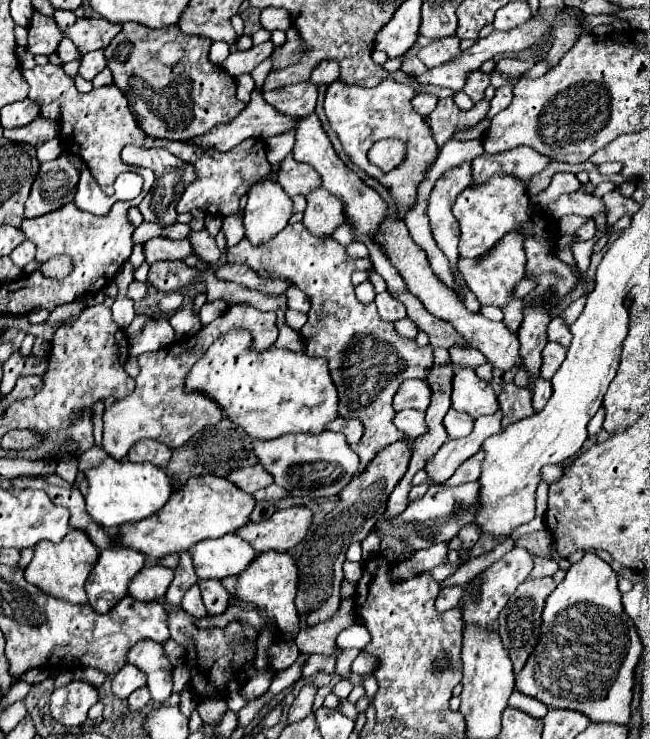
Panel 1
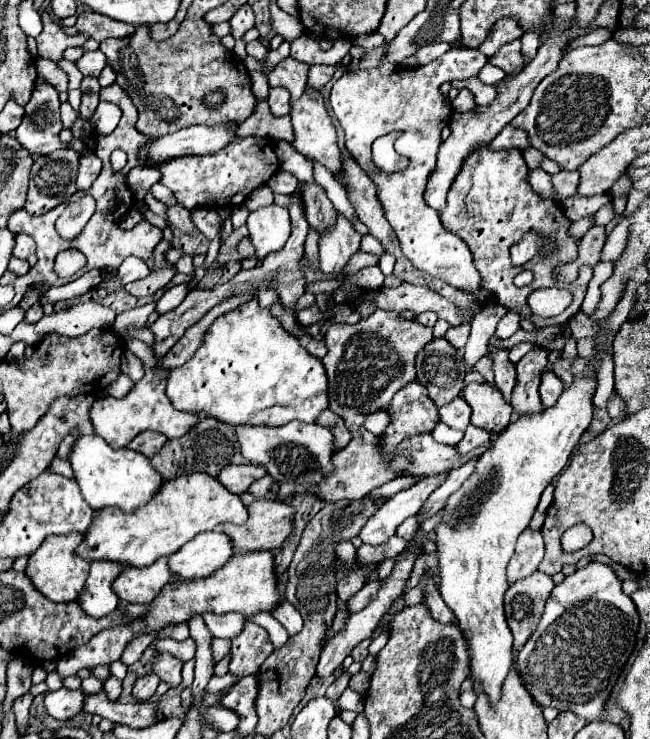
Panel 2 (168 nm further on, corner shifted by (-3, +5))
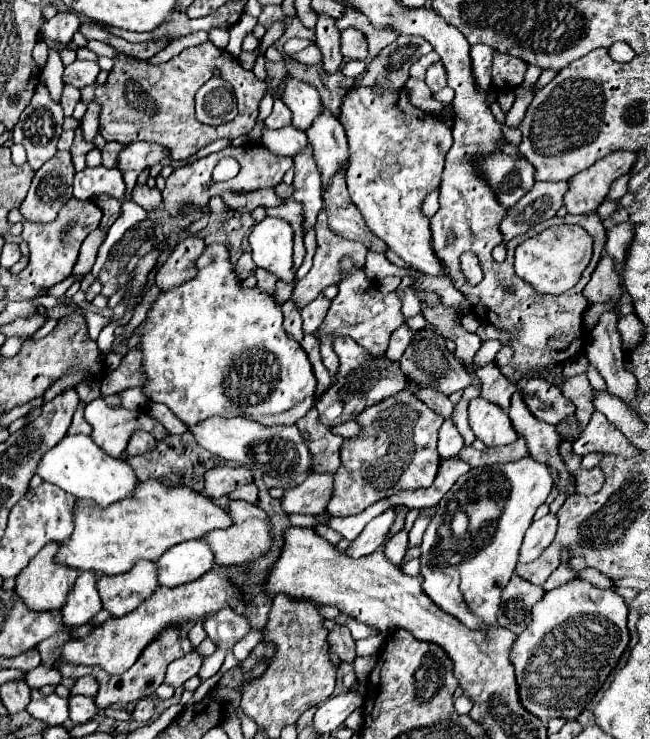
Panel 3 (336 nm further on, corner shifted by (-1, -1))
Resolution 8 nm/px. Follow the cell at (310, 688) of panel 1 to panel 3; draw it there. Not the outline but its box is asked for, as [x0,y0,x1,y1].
[409,514,431,546]

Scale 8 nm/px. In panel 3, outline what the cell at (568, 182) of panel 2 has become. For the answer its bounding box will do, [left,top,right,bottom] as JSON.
[499,182,565,242]

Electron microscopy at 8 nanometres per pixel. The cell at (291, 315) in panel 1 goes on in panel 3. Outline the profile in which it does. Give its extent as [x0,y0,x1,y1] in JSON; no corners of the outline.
[301,294,331,334]

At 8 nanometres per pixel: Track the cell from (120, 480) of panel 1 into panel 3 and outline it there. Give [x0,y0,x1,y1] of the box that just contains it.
[35,434,137,506]

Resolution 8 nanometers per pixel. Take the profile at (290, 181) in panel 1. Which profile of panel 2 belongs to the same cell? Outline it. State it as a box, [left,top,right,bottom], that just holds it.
[297,182,337,232]

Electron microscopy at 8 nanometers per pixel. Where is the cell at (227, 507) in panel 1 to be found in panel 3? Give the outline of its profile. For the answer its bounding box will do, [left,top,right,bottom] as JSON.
[55,478,229,574]

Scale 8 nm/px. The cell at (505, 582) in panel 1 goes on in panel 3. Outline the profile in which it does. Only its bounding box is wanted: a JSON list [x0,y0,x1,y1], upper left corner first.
[519,514,557,562]

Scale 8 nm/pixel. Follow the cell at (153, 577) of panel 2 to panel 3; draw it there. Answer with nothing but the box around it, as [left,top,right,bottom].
[97,560,157,616]

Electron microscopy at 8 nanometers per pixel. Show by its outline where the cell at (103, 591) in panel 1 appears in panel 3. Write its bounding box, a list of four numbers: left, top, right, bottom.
[61,572,101,626]

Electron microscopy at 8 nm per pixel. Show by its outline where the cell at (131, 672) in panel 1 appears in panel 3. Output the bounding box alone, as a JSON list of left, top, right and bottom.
[133,698,155,722]

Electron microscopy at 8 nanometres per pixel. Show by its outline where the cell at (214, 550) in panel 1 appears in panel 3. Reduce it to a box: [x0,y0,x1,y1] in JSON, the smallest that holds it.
[157,540,213,586]

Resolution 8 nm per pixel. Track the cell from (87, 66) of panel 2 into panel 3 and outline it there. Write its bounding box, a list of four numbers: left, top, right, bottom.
[63,60,99,88]

